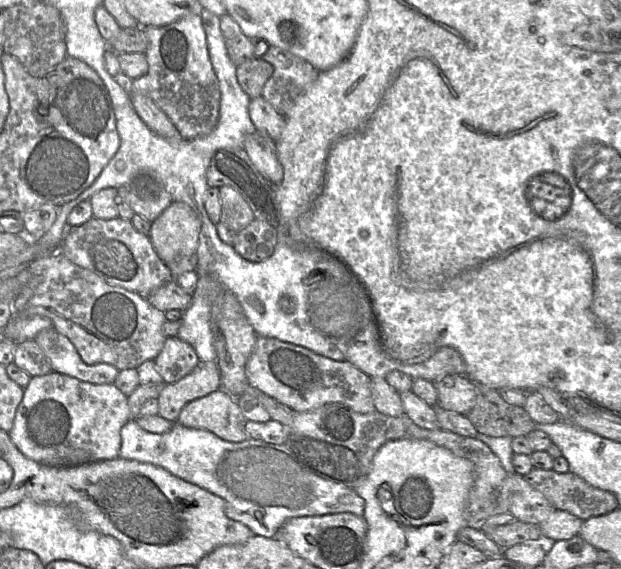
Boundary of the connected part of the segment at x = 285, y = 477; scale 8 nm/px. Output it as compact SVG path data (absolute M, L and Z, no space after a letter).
M130 419L121 429L119 457L157 465L217 495L225 501L225 513L228 518L242 523L255 535L265 538L277 537L282 526L295 517L338 513L364 515L365 501L355 489L316 475L301 463L285 444L273 444L254 438L230 442L208 430L185 427L178 422L167 433L156 434L142 429L136 419Z

